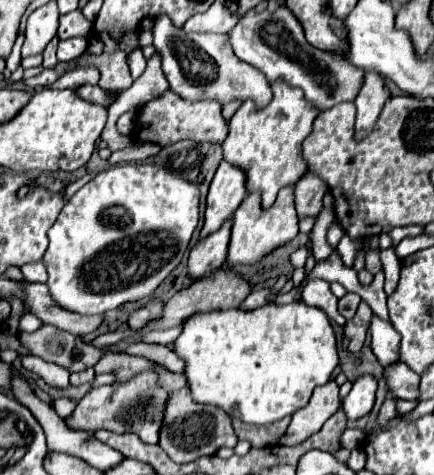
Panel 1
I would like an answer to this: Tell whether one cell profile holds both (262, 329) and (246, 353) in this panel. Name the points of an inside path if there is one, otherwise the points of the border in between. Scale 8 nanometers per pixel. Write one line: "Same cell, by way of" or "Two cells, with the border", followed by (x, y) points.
Same cell, by way of (256, 353)

